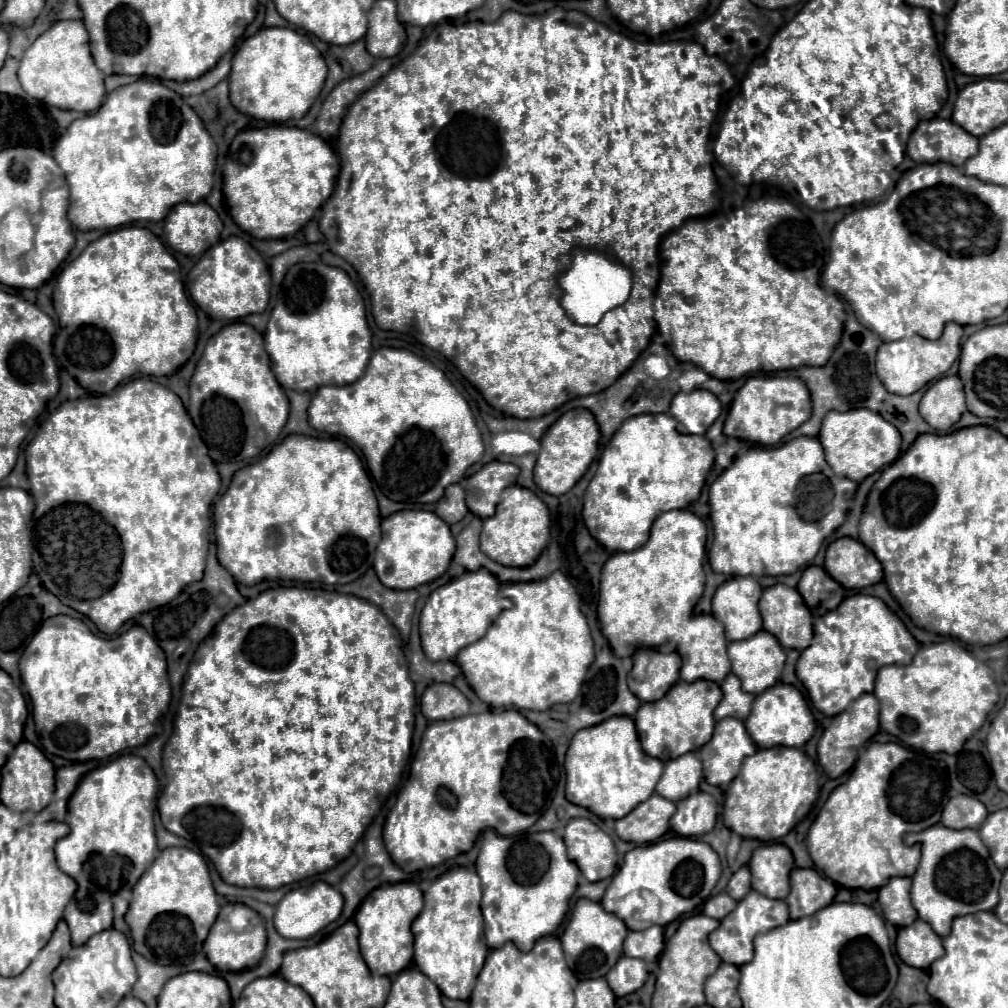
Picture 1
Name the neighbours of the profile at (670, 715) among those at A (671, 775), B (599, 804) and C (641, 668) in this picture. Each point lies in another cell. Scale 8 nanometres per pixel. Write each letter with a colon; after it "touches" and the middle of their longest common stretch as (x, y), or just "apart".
A: touches (680, 756)
B: touches (641, 746)
C: touches (663, 696)

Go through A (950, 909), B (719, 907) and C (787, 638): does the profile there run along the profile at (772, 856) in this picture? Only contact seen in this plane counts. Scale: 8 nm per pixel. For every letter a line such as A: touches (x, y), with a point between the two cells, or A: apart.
A: apart
B: apart
C: apart

